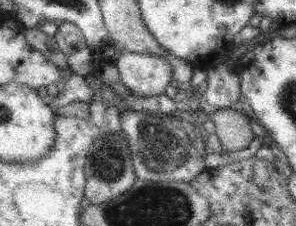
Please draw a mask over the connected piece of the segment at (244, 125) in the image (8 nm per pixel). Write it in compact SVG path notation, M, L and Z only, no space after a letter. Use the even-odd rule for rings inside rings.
M231 108L211 110L209 119L216 122L218 136L225 151L238 152L249 149L257 138L250 125L251 120L245 112Z

